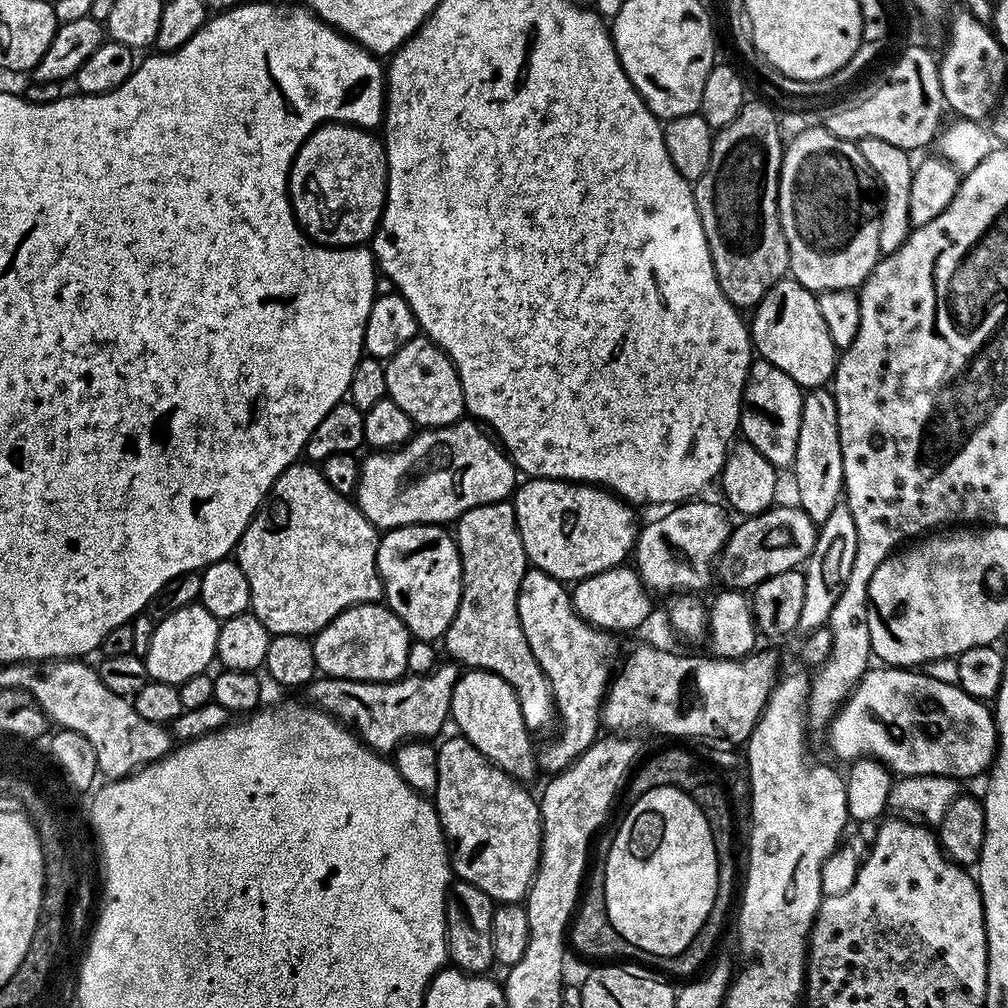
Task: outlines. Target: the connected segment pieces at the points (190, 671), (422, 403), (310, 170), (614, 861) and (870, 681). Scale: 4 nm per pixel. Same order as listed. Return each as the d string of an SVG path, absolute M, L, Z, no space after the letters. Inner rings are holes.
M199 602L174 610L174 614L157 623L154 638L150 638L150 650L143 656L149 677L178 686L186 678L194 678L194 674L208 672L216 660L220 626L221 621Z
M417 338L406 342L384 364L386 374L387 399L398 402L406 414L410 414L413 425L424 428L441 428L455 424L465 415L464 391L456 367L451 358L427 338Z
M329 122L316 128L296 152L288 175L288 194L297 224L313 243L359 247L379 228L387 184L383 141L356 125Z
M654 788L627 805L628 813L608 848L604 866L604 909L610 922L626 942L638 946L641 953L676 956L702 930L702 922L714 906L718 890L718 858L714 838L702 810L691 795L681 788Z
M895 666L869 667L851 696L840 705L826 735L833 754L845 762L871 758L900 778L951 778L957 782L971 776L983 777L996 758L998 743L996 717L985 701L975 700L959 684L938 682L938 678L925 676L923 671Z

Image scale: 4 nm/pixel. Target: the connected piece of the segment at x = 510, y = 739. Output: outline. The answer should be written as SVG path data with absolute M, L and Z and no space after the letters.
M481 668L465 671L452 691L451 723L457 724L459 735L469 740L486 759L498 765L516 780L529 782L538 773L538 756L532 752L532 740L526 722L522 722L522 706L506 682L498 674Z

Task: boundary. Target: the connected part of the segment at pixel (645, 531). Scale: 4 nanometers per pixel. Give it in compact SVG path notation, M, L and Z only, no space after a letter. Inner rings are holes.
M693 498L687 502L681 502L669 507L665 516L660 516L657 520L652 520L648 525L639 529L636 537L636 547L634 549L634 567L639 572L640 577L653 593L666 592L665 594L692 592L703 593L703 588L708 583L713 582L713 565L717 562L717 556L723 550L724 544L728 540L730 533L730 523L728 524L729 513L723 507L711 504L705 498Z

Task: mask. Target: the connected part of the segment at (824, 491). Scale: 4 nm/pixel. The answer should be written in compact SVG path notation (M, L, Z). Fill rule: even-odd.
M827 387L814 388L804 392L802 406L802 426L798 430L798 450L796 451L796 498L795 503L819 526L830 518L830 510L841 503L844 486L842 466L842 446L836 429L838 410L836 400Z

